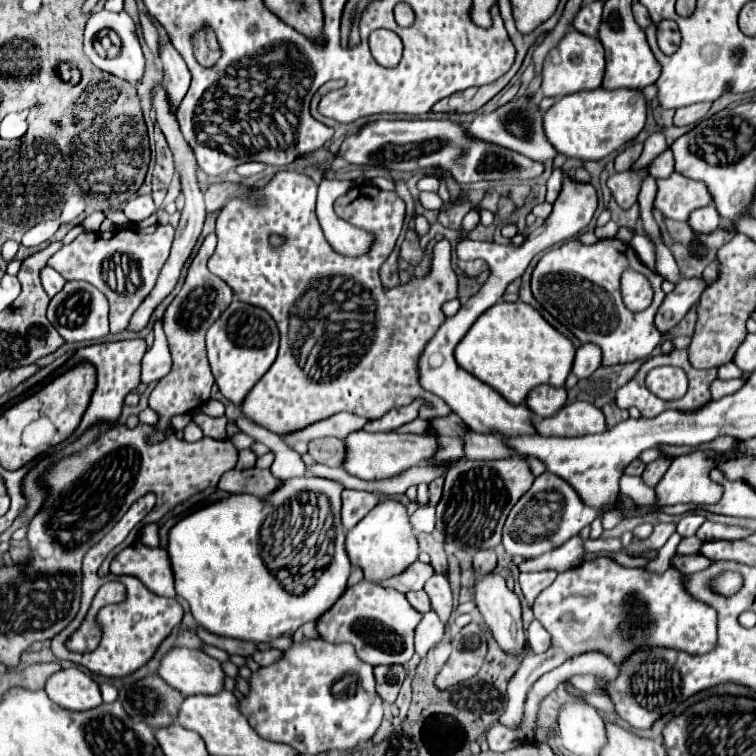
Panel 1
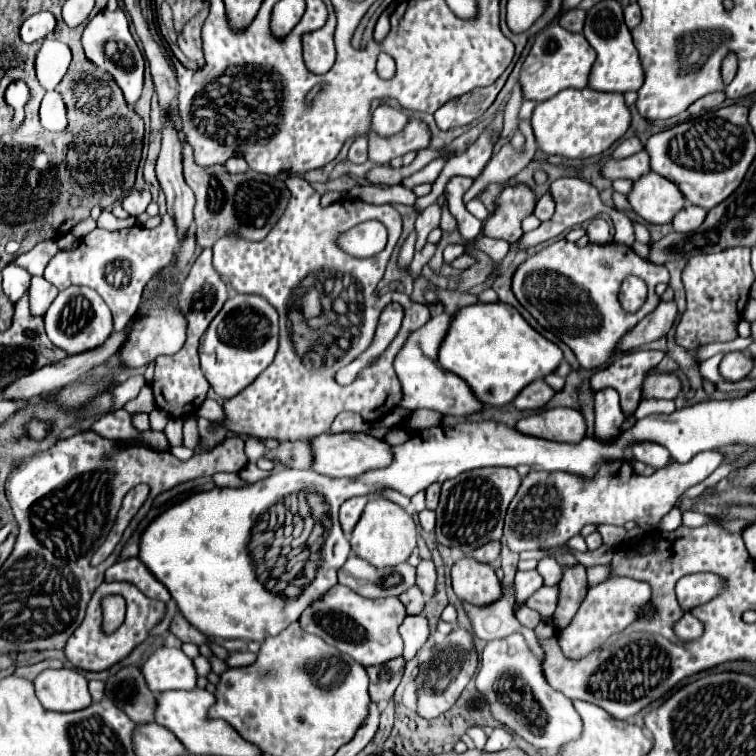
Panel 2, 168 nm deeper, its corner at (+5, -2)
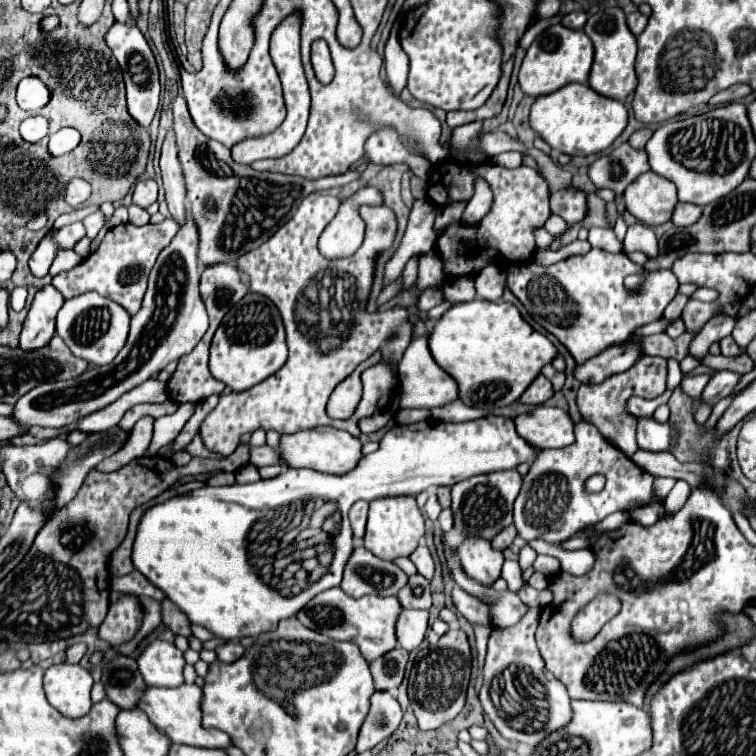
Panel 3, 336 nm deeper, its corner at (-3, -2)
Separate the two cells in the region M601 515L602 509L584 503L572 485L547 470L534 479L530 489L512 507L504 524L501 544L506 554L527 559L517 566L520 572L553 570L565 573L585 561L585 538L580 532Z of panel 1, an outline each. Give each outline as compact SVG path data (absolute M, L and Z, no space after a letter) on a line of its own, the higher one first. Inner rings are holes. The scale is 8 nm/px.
M547 470L534 479L530 489L512 507L504 524L501 544L511 556L536 558L561 547L601 515L602 509L584 503L572 485Z
M580 534L576 535L561 547L552 549L539 557L524 560L517 568L520 572L553 570L557 571L558 574L578 568L586 557L584 541L585 538L581 537Z

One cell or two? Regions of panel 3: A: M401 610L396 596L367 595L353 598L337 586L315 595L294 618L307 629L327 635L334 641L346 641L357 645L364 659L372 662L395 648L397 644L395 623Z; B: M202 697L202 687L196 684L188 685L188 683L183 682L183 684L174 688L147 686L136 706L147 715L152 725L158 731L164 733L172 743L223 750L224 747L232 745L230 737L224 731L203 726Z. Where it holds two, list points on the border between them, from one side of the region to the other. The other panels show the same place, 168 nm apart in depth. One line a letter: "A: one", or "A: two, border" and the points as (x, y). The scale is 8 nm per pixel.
A: one
B: one

